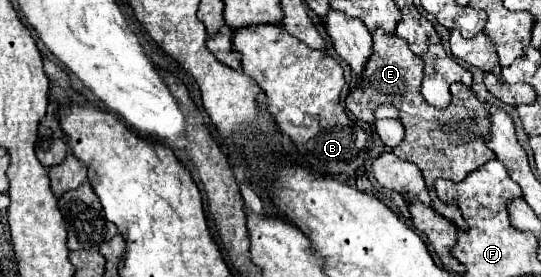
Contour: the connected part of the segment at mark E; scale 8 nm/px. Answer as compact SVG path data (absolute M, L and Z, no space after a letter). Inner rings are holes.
M382 28L374 30L372 38L374 38L374 50L364 66L362 80L346 96L346 108L358 120L368 122L370 126L374 126L374 108L378 104L392 104L398 108L400 120L406 130L403 141L396 146L396 156L402 160L414 162L420 168L420 172L426 180L426 186L430 190L434 210L438 214L442 214L444 218L452 220L454 224L458 224L462 230L466 230L466 222L464 222L460 210L452 204L444 204L438 200L438 196L434 192L434 180L436 178L464 180L470 172L478 170L484 162L490 162L496 158L496 154L484 142L484 134L488 130L486 128L488 120L482 118L482 116L486 116L482 110L482 104L478 102L478 98L470 86L458 84L458 90L454 88L454 92L452 92L450 108L440 112L440 110L428 106L420 94L420 82L422 82L422 72L424 72L422 58L418 58L414 52L410 52L410 46L406 46L406 42L402 42L402 38L396 38L396 34L386 34ZM452 108L456 108L456 110L452 110ZM472 110L478 114L478 120L474 120L470 116ZM448 130L450 130L450 134L448 134ZM448 158L452 158L452 172L446 172Z

